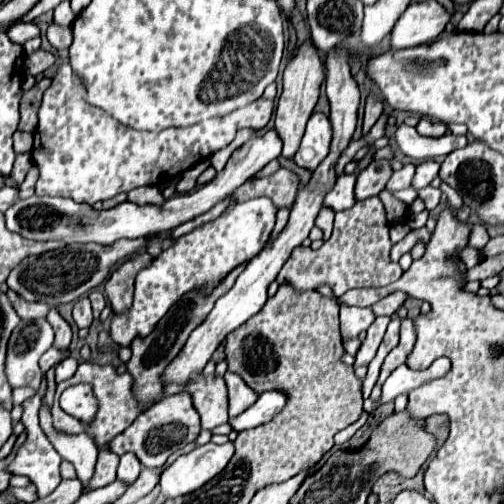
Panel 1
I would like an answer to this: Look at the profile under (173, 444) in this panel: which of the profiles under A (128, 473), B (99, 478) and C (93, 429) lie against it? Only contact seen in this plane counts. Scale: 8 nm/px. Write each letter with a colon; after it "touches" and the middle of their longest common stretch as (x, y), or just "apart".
A: touches (135, 454)
B: touches (112, 450)
C: touches (125, 428)

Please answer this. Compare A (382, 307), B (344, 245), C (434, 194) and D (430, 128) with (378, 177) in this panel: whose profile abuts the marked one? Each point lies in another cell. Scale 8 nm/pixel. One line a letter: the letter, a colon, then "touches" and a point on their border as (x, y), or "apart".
A: apart
B: touches (367, 198)
C: apart
D: apart

